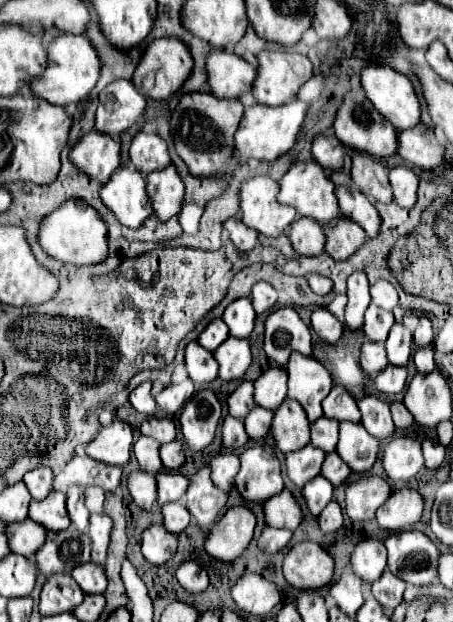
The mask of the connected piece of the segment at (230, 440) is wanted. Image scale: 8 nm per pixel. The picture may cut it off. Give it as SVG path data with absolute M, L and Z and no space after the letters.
M227 415L223 419L223 445L227 449L239 449L249 441L245 429L243 429L243 421L239 421L237 417Z

